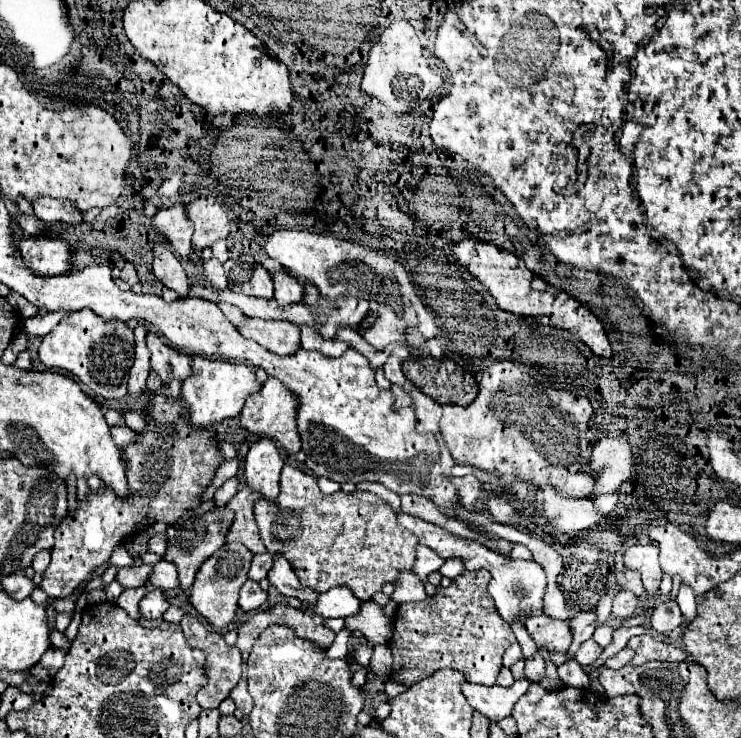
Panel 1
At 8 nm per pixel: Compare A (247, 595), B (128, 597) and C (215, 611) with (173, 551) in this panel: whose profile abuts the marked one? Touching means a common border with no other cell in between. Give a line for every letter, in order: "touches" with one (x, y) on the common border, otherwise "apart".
A: apart
B: apart
C: touches (201, 564)

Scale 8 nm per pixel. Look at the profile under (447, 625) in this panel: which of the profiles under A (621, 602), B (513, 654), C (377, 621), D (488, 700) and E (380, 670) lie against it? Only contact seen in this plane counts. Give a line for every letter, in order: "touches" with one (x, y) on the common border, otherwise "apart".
A: apart
B: touches (504, 652)
C: touches (392, 631)
D: touches (480, 684)
E: touches (393, 659)

